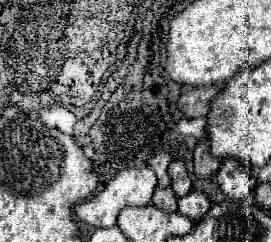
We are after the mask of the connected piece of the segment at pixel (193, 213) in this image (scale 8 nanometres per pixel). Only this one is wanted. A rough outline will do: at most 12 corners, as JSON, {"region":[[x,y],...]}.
{"region":[[204,192],[178,198],[178,212],[200,220],[210,210]]}

